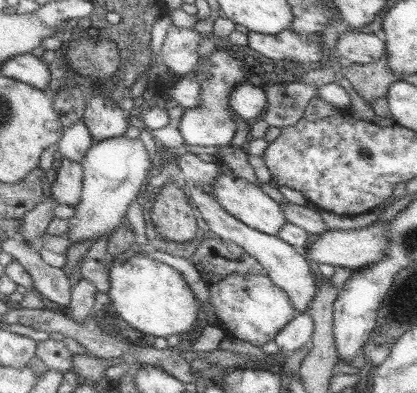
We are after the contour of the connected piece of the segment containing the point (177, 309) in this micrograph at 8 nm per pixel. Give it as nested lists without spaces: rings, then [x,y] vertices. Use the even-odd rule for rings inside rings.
[[[126,252],[112,259],[112,268],[108,271],[110,290],[105,294],[110,299],[107,310],[115,319],[128,322],[134,330],[143,335],[150,334],[158,338],[179,336],[181,341],[190,339],[190,333],[196,329],[198,304],[194,292],[189,288],[181,274],[162,262],[142,256],[131,256]]]

